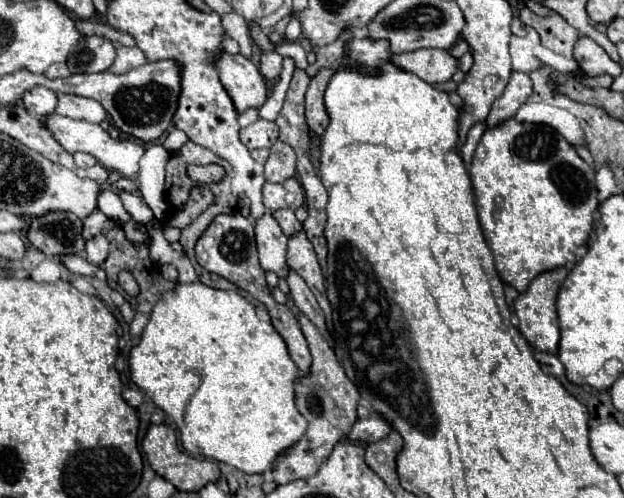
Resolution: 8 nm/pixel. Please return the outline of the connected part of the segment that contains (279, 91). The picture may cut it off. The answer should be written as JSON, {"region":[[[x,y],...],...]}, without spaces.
{"region":[[[285,56],[285,58],[283,58],[283,70],[281,70],[279,82],[277,82],[277,86],[273,88],[271,96],[265,100],[265,104],[259,108],[259,116],[261,116],[263,120],[275,120],[275,118],[277,118],[277,114],[279,114],[283,102],[285,102],[285,94],[287,94],[287,88],[289,88],[293,70],[295,70],[293,58]]]}

